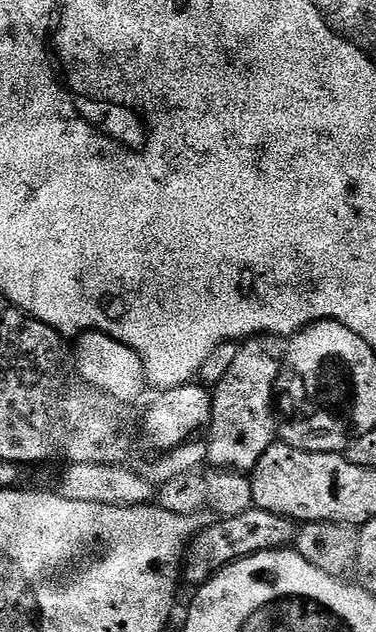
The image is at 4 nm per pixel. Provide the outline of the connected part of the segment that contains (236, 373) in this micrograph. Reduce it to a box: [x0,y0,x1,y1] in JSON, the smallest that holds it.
[206,336,284,472]

